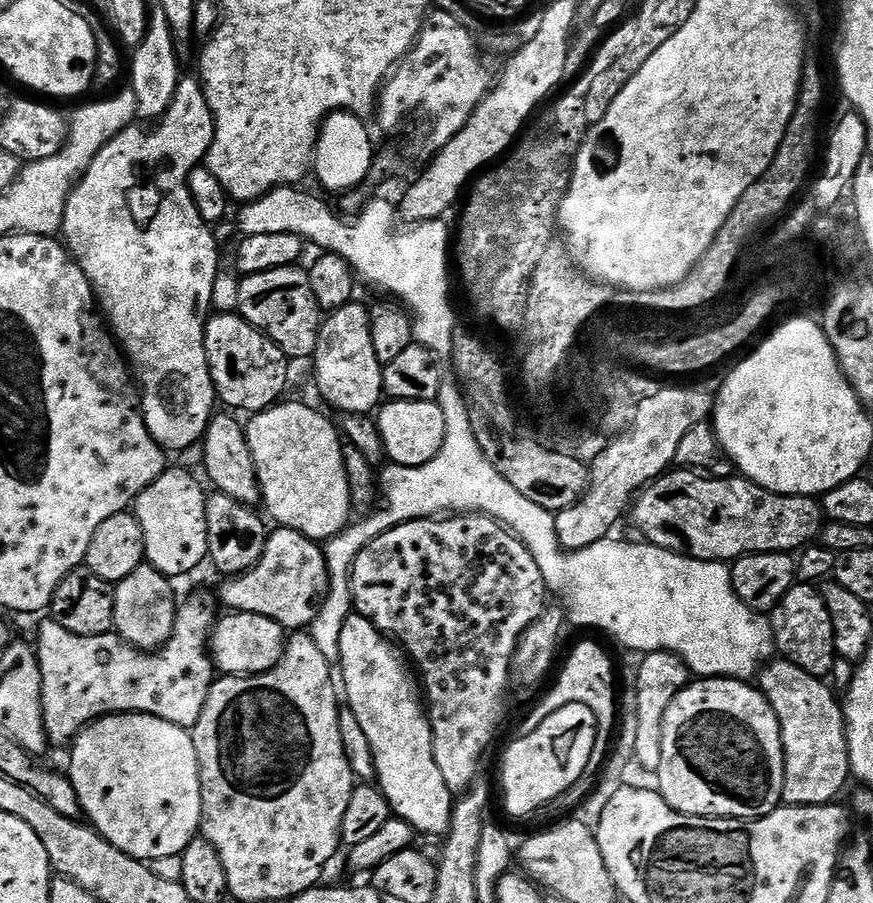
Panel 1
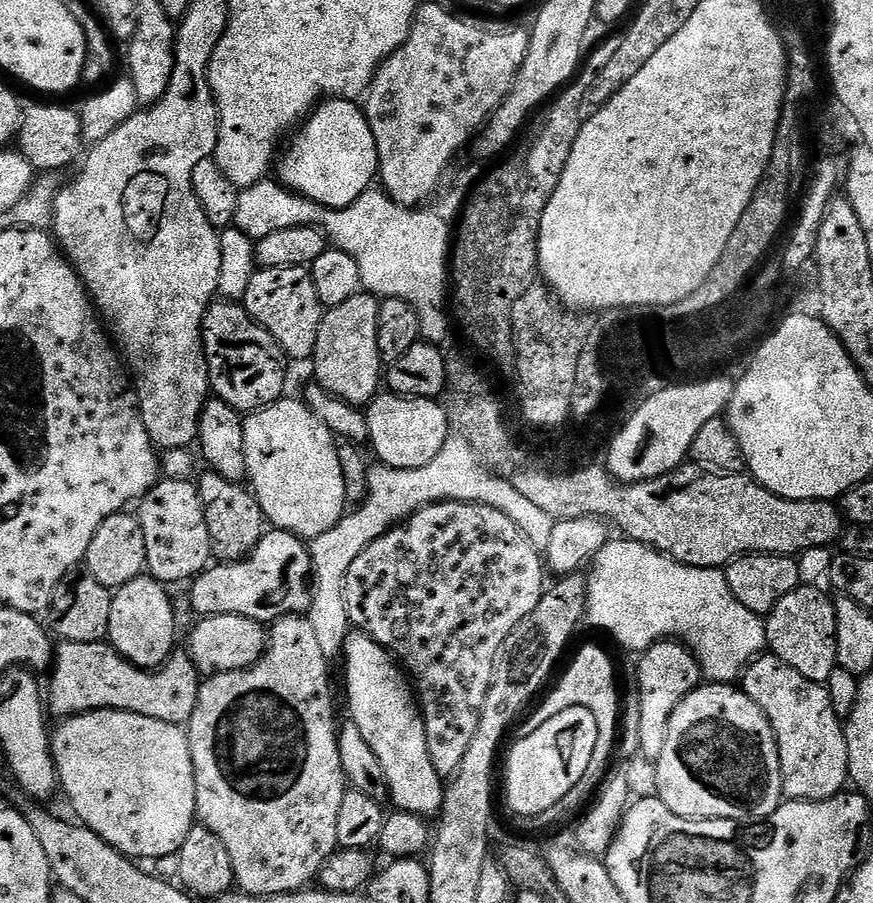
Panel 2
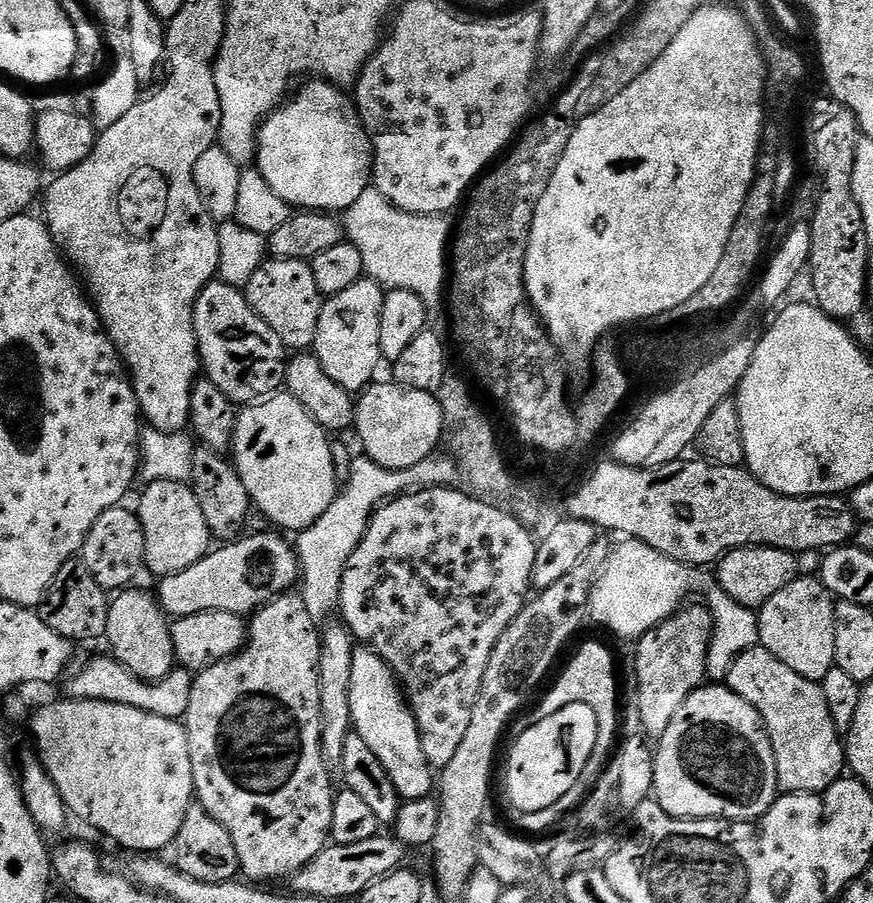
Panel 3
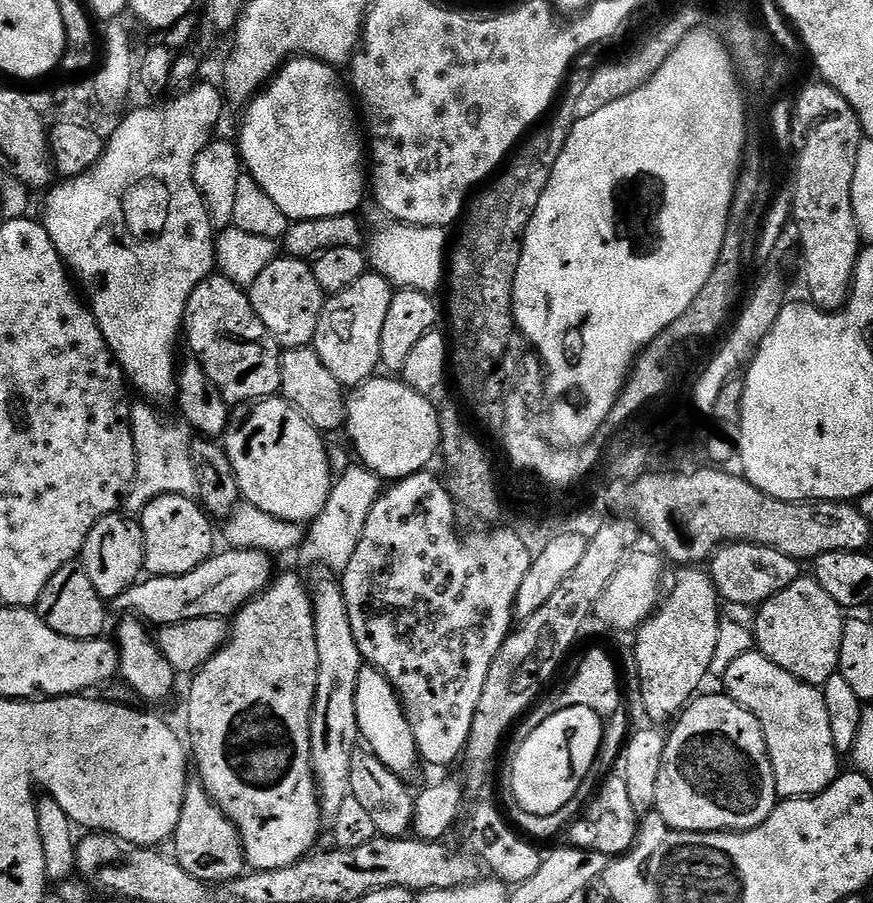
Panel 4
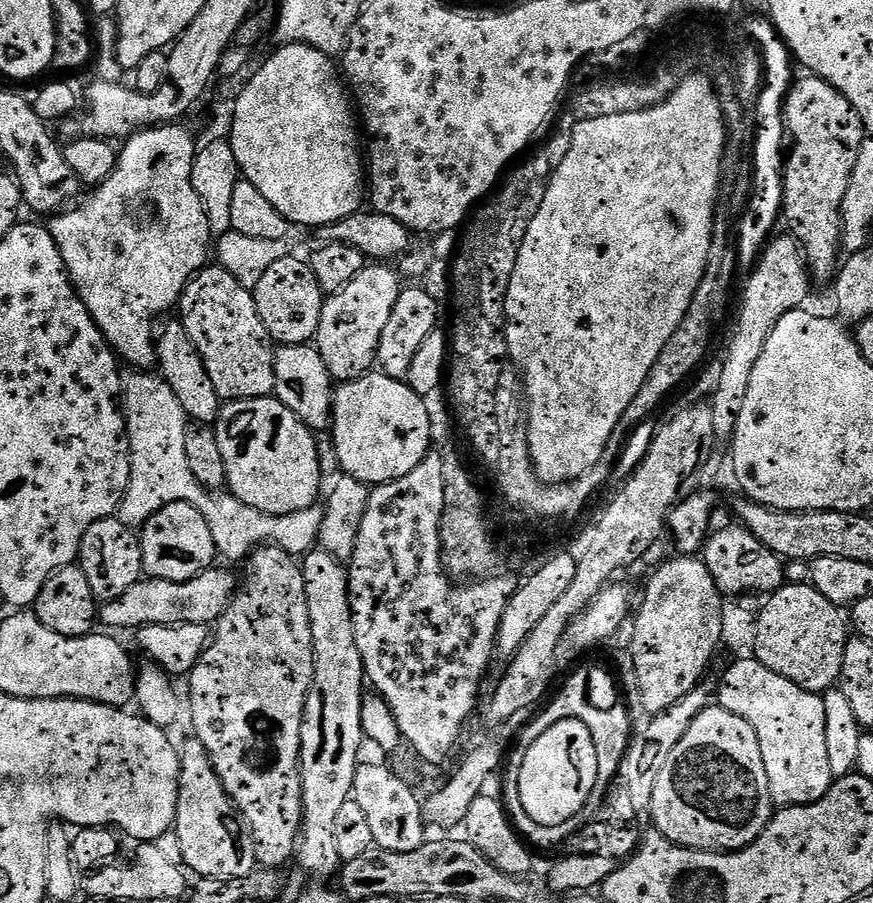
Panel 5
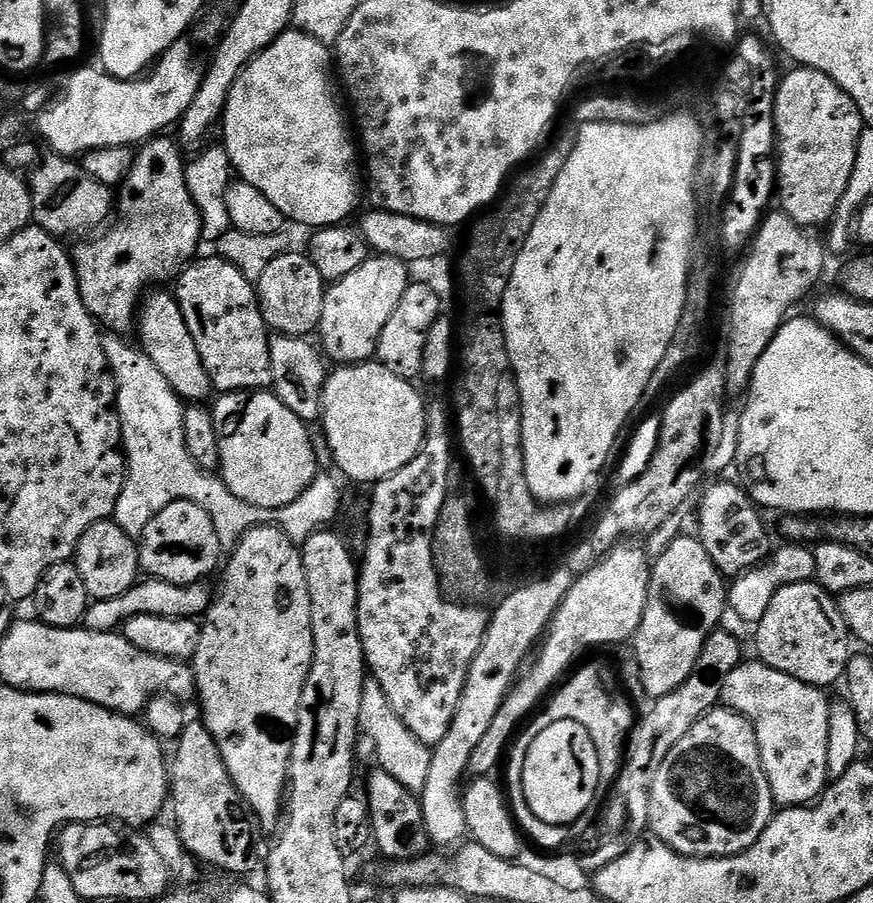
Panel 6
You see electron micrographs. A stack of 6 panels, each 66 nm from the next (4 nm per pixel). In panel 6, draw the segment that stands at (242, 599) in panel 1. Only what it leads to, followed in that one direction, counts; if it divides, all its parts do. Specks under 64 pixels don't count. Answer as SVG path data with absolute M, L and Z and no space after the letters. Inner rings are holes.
M151 578L141 579L133 588L126 590L118 598L105 600L92 600L84 615L83 627L92 632L115 632L123 625L124 621L134 618L138 614L154 614L162 618L193 618L203 617L211 604L213 593L208 592L209 585L201 582L198 584L171 584Z

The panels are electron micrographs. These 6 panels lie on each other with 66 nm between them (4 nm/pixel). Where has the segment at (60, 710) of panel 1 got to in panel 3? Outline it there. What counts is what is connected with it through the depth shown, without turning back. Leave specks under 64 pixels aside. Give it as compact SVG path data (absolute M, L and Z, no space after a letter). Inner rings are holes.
M107 655L104 656L98 657L97 660L90 661L89 664L69 682L67 695L71 697L71 699L101 700L102 702L125 704L126 706L134 706L143 712L158 714L162 718L170 718L171 720L180 720L186 714L186 710L190 706L190 690L192 689L194 679L193 673L187 672L184 668L177 667L166 678L149 682L139 680L134 674L127 672L117 660L111 659Z

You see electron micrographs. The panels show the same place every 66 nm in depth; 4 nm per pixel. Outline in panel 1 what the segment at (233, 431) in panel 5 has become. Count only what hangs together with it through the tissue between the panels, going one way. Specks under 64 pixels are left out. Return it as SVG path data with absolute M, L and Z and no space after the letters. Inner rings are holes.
M277 402L265 412L255 413L249 419L252 421L247 421L246 424L262 504L263 507L268 507L267 515L272 515L279 527L293 528L303 536L309 536L311 540L327 542L331 536L343 532L350 523L348 515L352 512L352 488L348 485L348 468L344 465L345 445L337 425L333 421L332 425L322 413L315 412L304 404L284 403Z

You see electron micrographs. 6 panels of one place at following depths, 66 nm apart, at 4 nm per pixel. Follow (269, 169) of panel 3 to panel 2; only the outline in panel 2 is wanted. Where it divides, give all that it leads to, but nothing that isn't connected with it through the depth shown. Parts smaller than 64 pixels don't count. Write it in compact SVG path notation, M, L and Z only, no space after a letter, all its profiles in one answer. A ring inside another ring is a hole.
M325 99L308 113L296 134L292 145L283 149L278 160L278 180L285 188L318 202L323 208L349 208L373 187L380 170L378 146L359 103Z

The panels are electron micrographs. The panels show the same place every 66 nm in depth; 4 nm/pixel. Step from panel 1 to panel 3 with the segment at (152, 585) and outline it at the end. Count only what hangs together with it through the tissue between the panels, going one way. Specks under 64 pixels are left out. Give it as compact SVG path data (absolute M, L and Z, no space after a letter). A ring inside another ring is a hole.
M129 586L113 595L108 606L104 640L112 647L111 659L117 660L139 680L155 682L169 676L177 667L170 620L159 599L137 586Z

